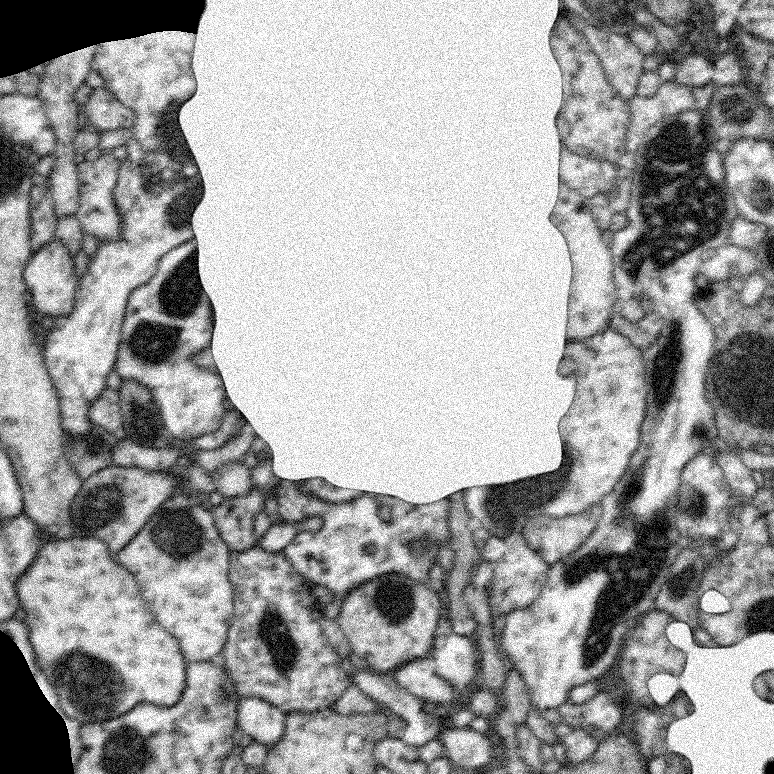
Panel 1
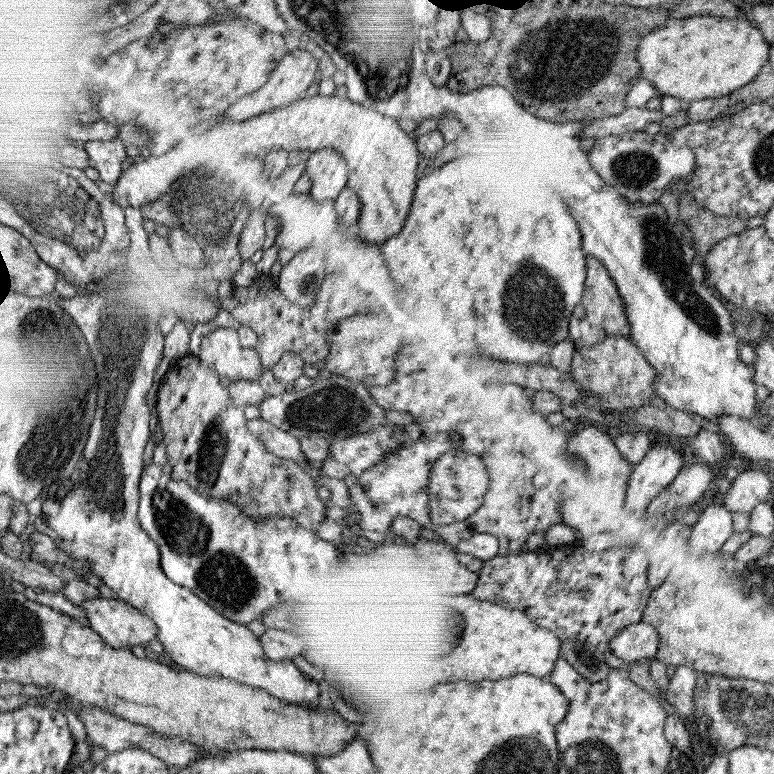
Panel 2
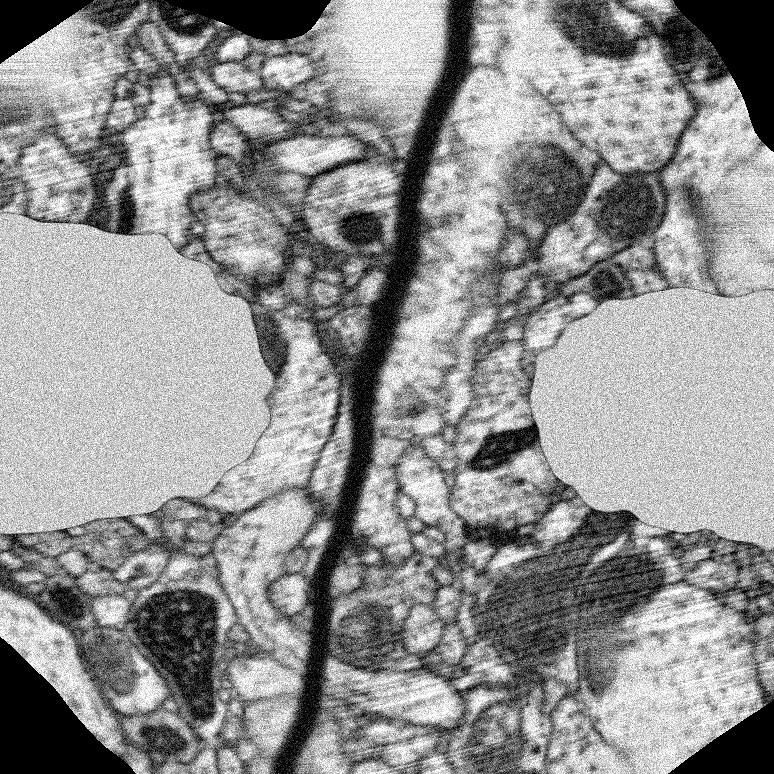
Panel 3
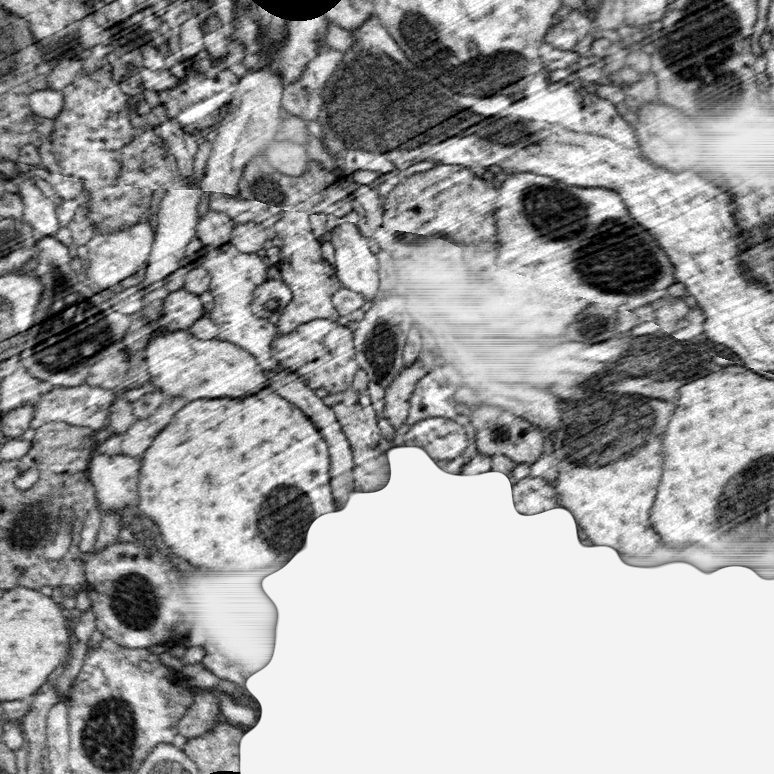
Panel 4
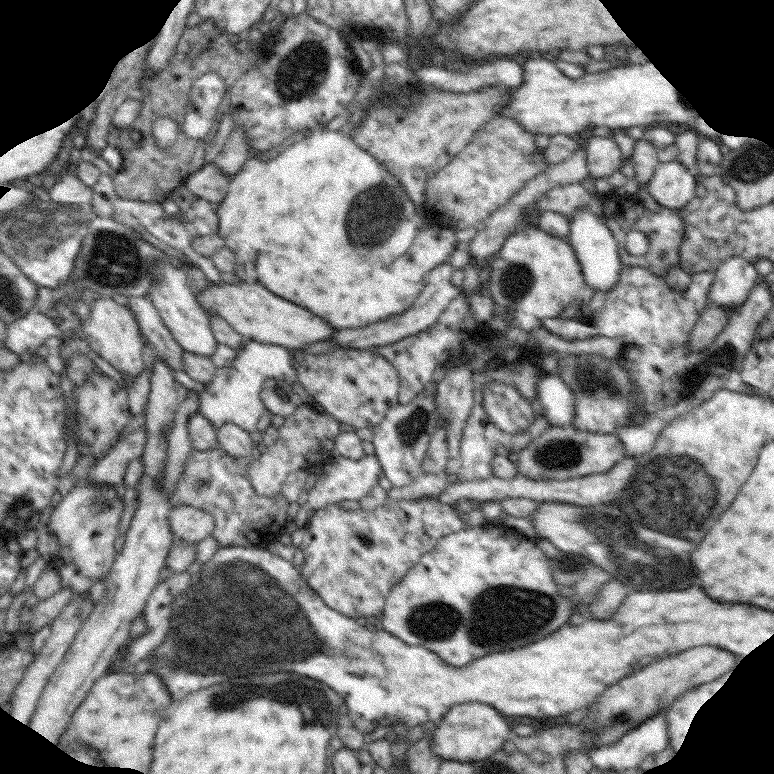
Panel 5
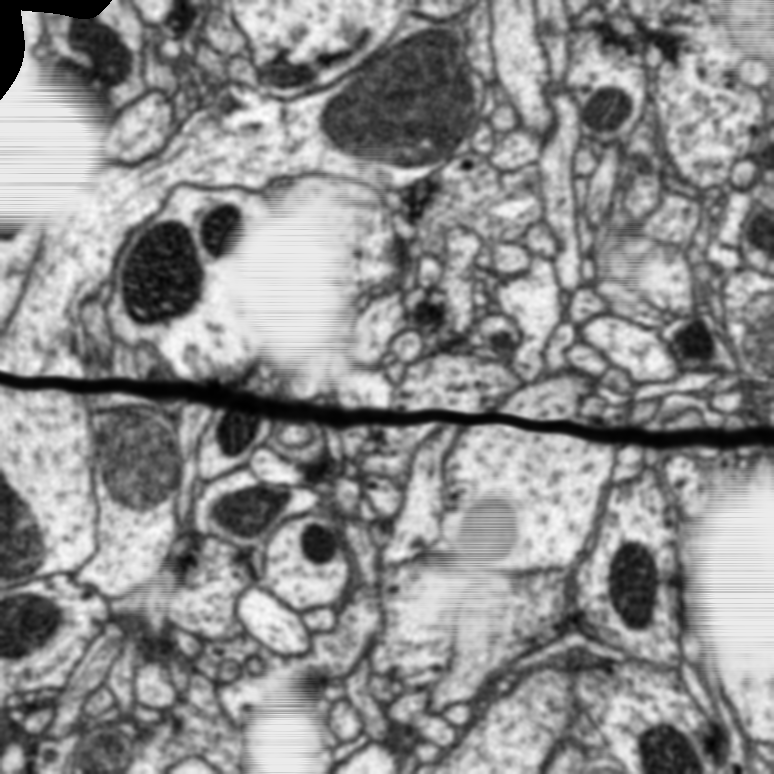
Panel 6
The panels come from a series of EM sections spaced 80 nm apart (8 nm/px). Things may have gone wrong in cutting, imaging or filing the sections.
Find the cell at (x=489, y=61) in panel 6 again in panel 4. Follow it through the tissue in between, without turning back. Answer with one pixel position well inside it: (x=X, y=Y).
(x=302, y=98)

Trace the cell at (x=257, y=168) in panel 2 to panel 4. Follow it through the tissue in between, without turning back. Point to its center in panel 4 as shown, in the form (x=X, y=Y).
(x=215, y=229)

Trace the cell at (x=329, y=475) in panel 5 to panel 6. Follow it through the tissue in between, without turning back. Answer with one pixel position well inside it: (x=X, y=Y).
(x=385, y=318)

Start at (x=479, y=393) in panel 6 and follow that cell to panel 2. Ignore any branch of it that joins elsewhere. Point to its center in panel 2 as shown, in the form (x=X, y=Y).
(x=362, y=352)

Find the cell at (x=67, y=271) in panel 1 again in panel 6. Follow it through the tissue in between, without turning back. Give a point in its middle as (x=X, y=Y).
(x=137, y=132)

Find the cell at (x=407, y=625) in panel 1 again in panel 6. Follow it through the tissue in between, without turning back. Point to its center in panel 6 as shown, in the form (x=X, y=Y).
(x=305, y=566)

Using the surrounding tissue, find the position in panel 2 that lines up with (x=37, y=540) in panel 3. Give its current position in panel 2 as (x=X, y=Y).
(x=517, y=22)

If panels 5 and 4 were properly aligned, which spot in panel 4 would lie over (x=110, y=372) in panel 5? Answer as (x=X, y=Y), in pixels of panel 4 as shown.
(x=124, y=224)

